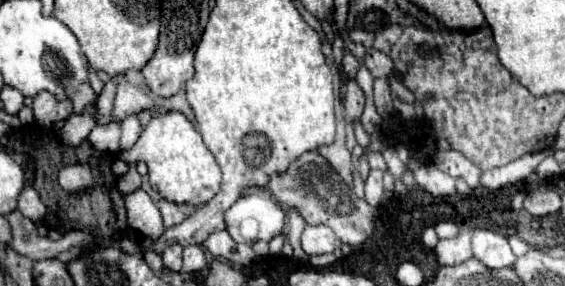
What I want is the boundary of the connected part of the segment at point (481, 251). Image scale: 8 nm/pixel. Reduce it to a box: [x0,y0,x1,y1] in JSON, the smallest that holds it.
[472,229,516,269]

